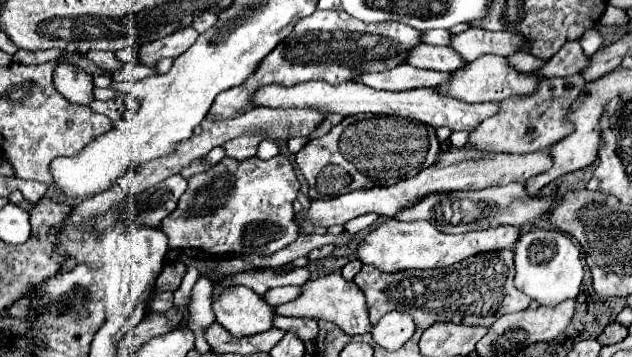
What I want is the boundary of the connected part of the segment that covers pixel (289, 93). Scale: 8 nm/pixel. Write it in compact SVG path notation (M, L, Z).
M307 81L299 85L265 85L251 95L253 107L273 107L273 109L301 109L311 107L321 113L341 113L341 115L399 115L405 119L415 119L419 123L431 127L449 127L453 131L467 131L471 133L483 119L497 113L497 103L465 103L453 97L445 97L433 93L433 89L409 89L409 91L375 91L365 85L357 85L357 81L345 81L339 85L331 85L325 81Z

